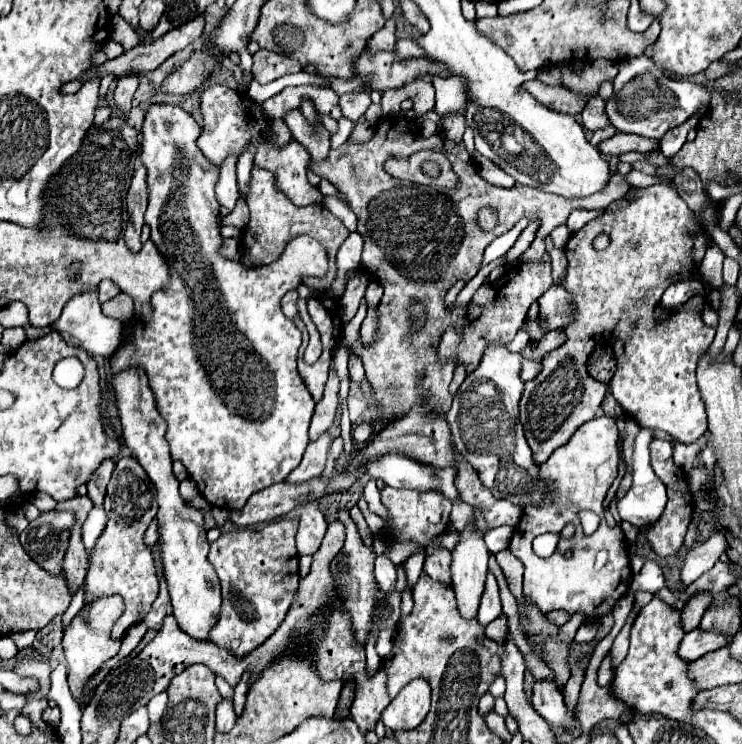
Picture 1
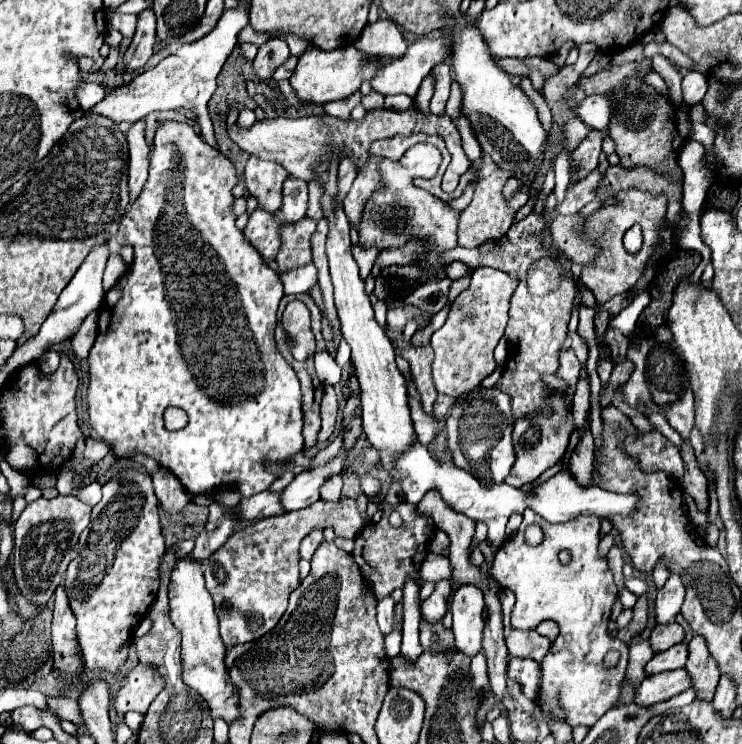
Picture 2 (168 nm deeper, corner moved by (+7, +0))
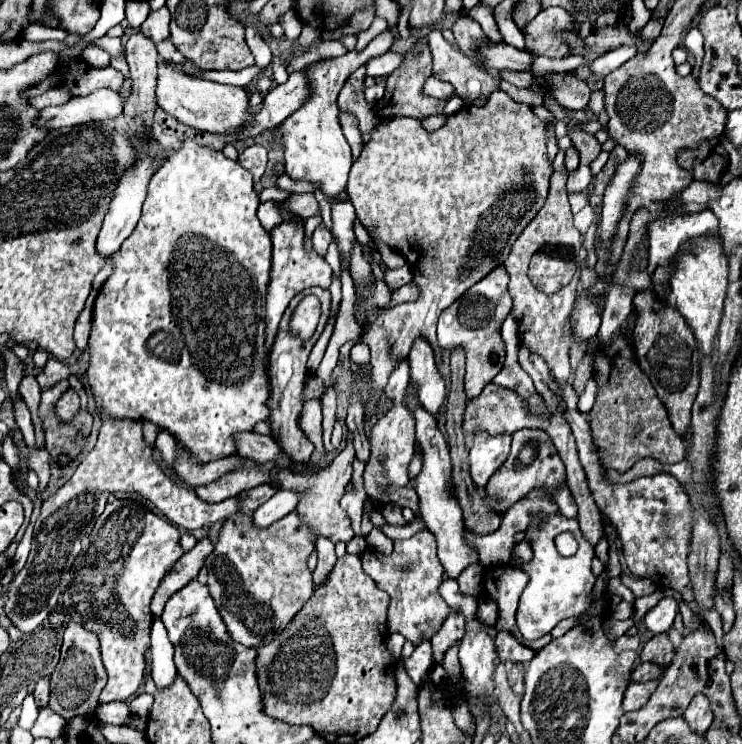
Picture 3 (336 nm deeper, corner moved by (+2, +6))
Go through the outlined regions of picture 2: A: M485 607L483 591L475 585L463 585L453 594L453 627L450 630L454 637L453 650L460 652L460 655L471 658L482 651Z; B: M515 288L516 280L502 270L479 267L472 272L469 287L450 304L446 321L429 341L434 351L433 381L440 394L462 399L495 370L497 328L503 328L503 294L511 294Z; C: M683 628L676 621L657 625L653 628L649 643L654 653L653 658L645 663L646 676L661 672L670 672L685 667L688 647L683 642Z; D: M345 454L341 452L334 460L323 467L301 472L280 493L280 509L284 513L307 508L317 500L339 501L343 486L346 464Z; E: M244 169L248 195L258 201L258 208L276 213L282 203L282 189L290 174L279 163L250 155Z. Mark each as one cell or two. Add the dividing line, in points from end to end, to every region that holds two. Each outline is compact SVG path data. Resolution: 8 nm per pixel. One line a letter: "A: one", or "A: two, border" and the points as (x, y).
A: one
B: one
C: two, border (682, 642), (676, 643), (665, 651), (654, 653)
D: two, border (340, 475), (333, 473), (320, 486), (320, 498)
E: one

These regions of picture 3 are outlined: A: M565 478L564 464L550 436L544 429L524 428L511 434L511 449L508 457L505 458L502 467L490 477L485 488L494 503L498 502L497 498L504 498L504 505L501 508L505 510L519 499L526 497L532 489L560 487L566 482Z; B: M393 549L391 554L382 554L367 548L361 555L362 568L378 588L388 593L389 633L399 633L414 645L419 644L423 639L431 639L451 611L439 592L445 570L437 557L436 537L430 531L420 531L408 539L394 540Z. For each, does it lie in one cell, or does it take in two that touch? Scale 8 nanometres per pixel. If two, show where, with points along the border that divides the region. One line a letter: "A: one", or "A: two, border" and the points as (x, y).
A: one
B: one

